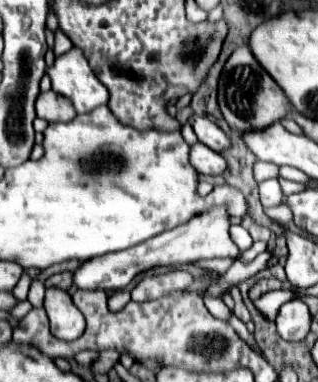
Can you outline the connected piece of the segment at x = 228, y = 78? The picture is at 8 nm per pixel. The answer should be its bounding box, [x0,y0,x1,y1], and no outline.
[219,47,293,133]

